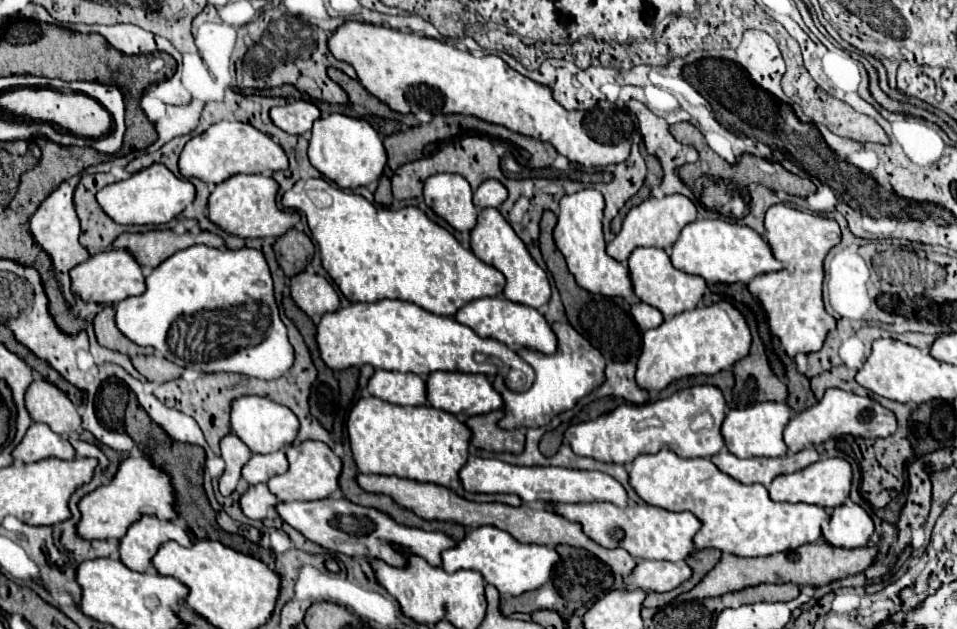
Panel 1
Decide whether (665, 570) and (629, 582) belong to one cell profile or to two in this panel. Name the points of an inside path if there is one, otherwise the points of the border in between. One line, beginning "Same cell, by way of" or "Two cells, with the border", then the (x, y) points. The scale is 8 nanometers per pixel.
Same cell, by way of (649, 579)

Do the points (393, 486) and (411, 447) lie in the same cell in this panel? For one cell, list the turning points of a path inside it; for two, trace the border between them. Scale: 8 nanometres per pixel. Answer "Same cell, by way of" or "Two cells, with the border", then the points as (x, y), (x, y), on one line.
Two cells, with the border (359, 472), (398, 476), (404, 479), (421, 481), (422, 483), (442, 485), (442, 487), (451, 489), (460, 497), (468, 499)

